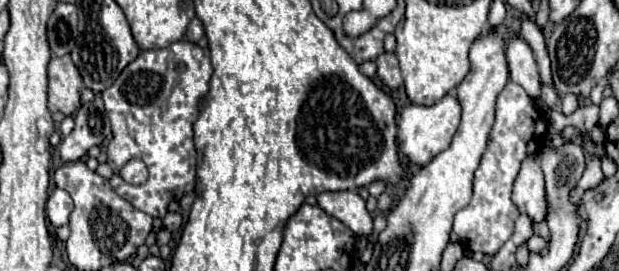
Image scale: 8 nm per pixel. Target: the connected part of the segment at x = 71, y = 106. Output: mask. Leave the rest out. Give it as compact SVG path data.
M54 56L48 64L48 108L50 112L64 112L66 116L76 114L80 108L80 92L84 90L82 76L74 66L72 58Z

